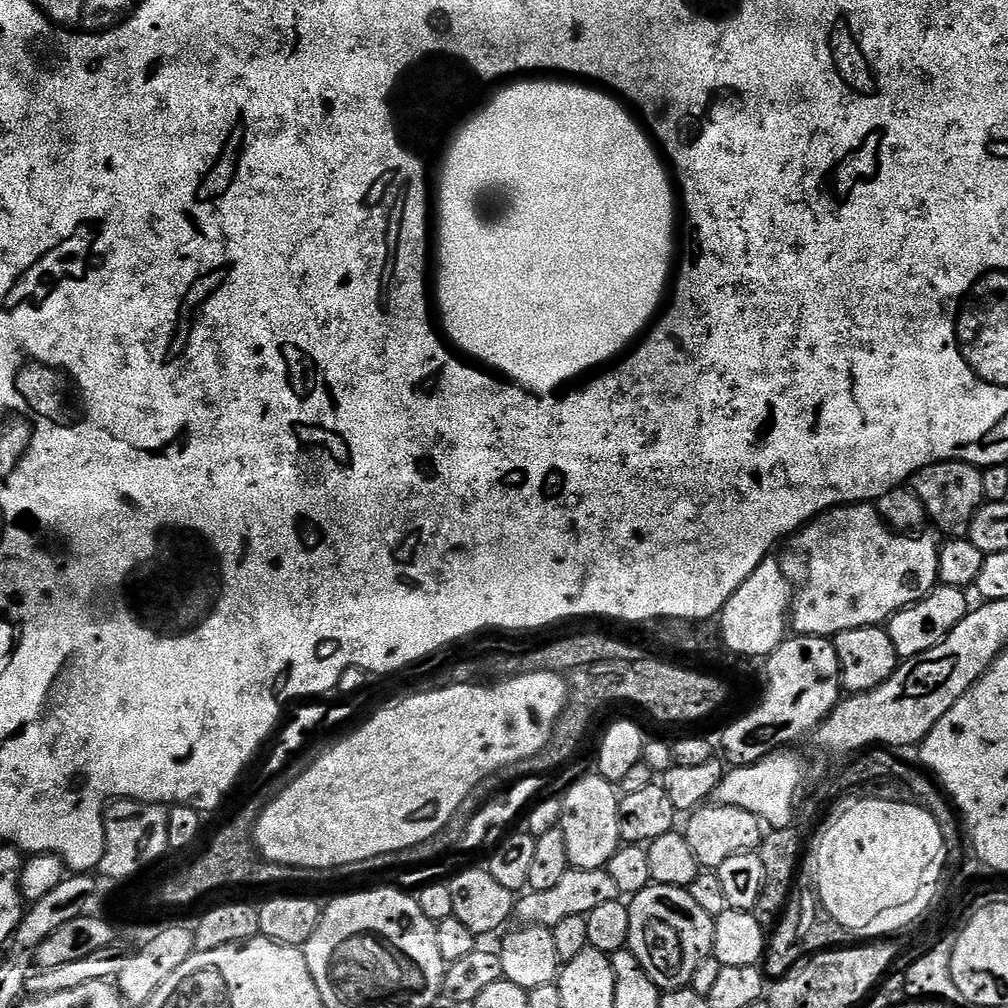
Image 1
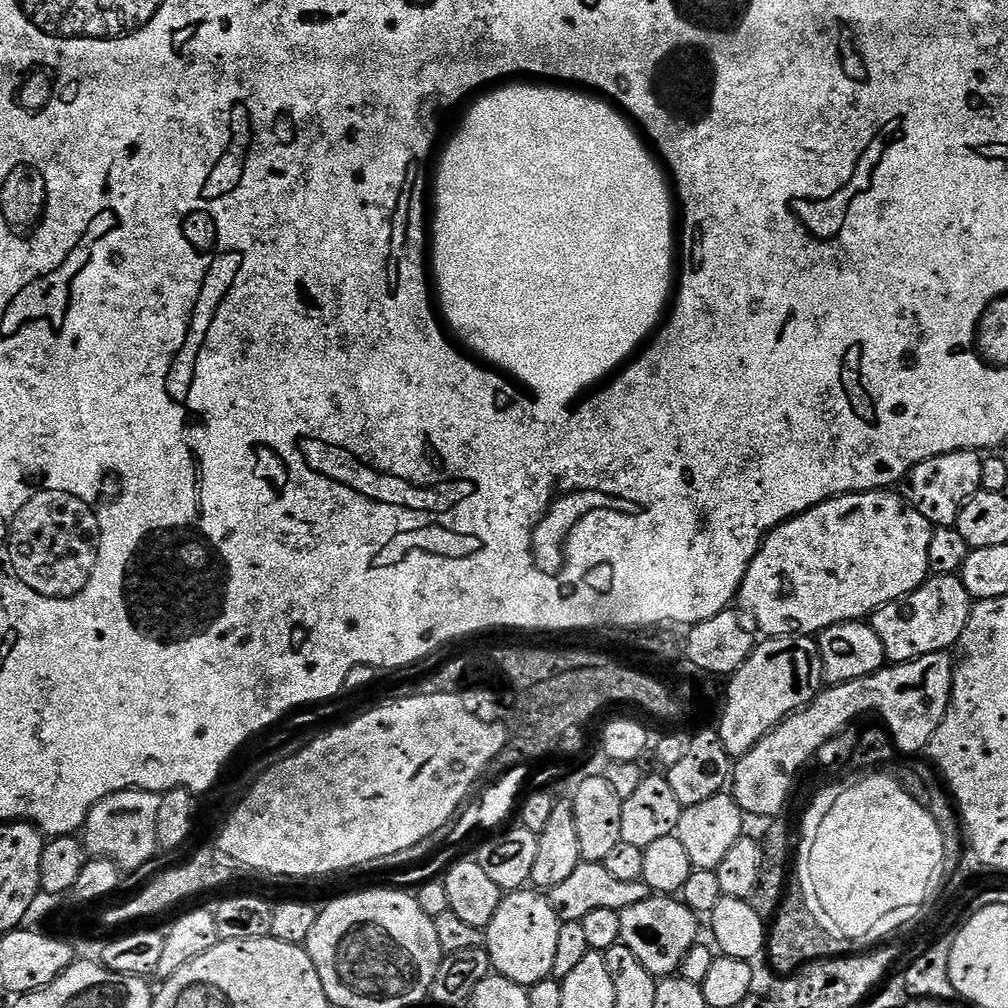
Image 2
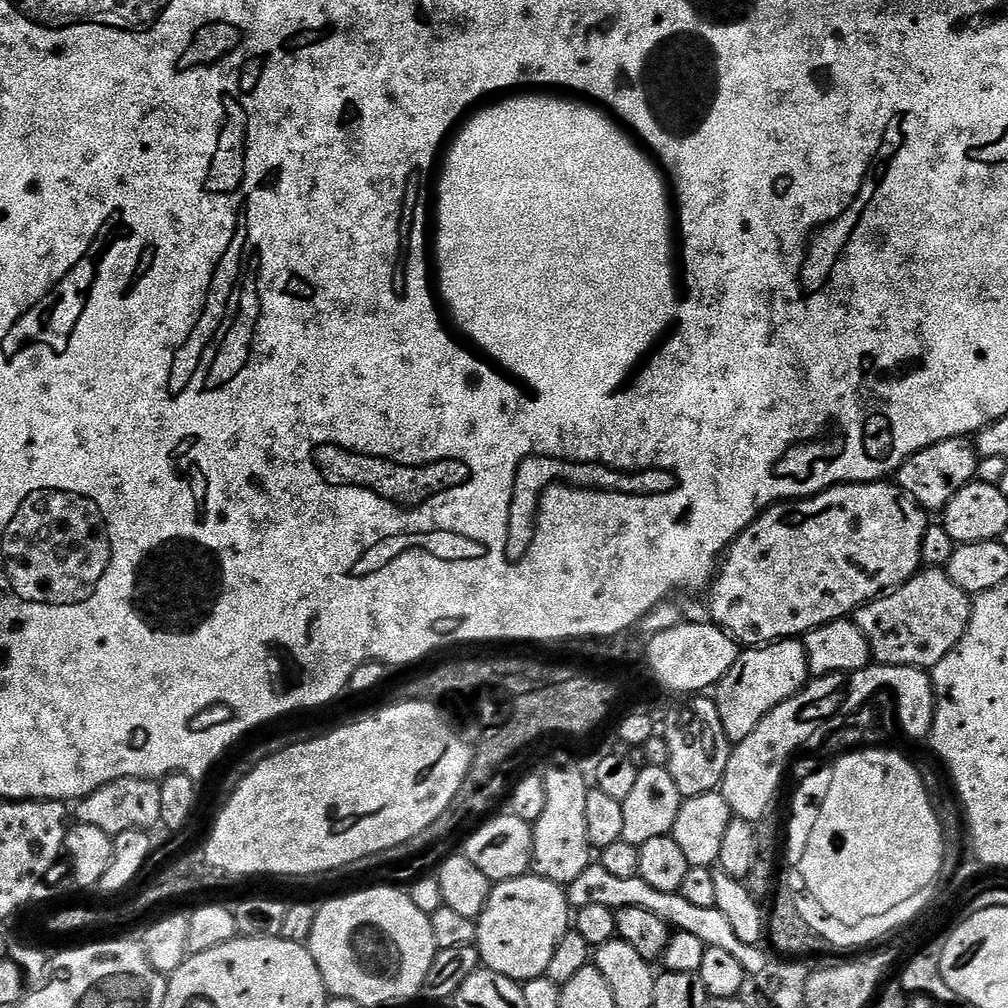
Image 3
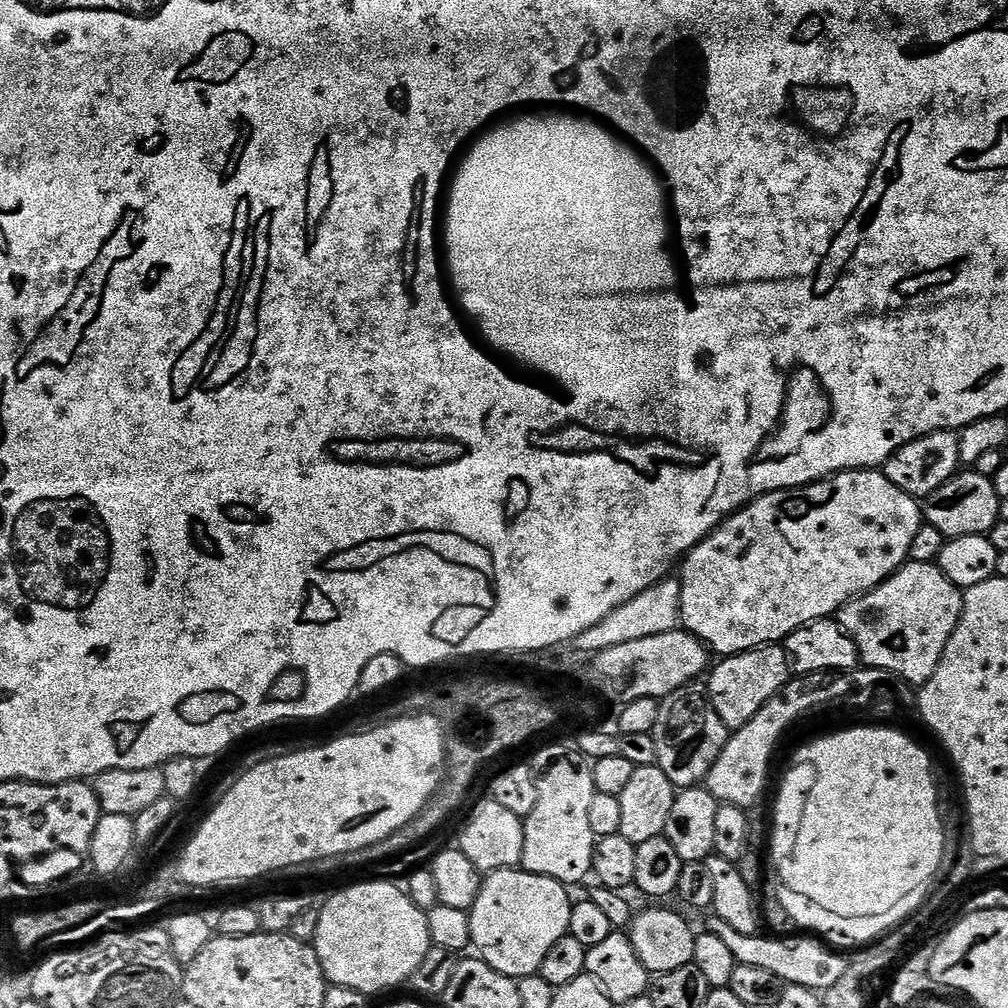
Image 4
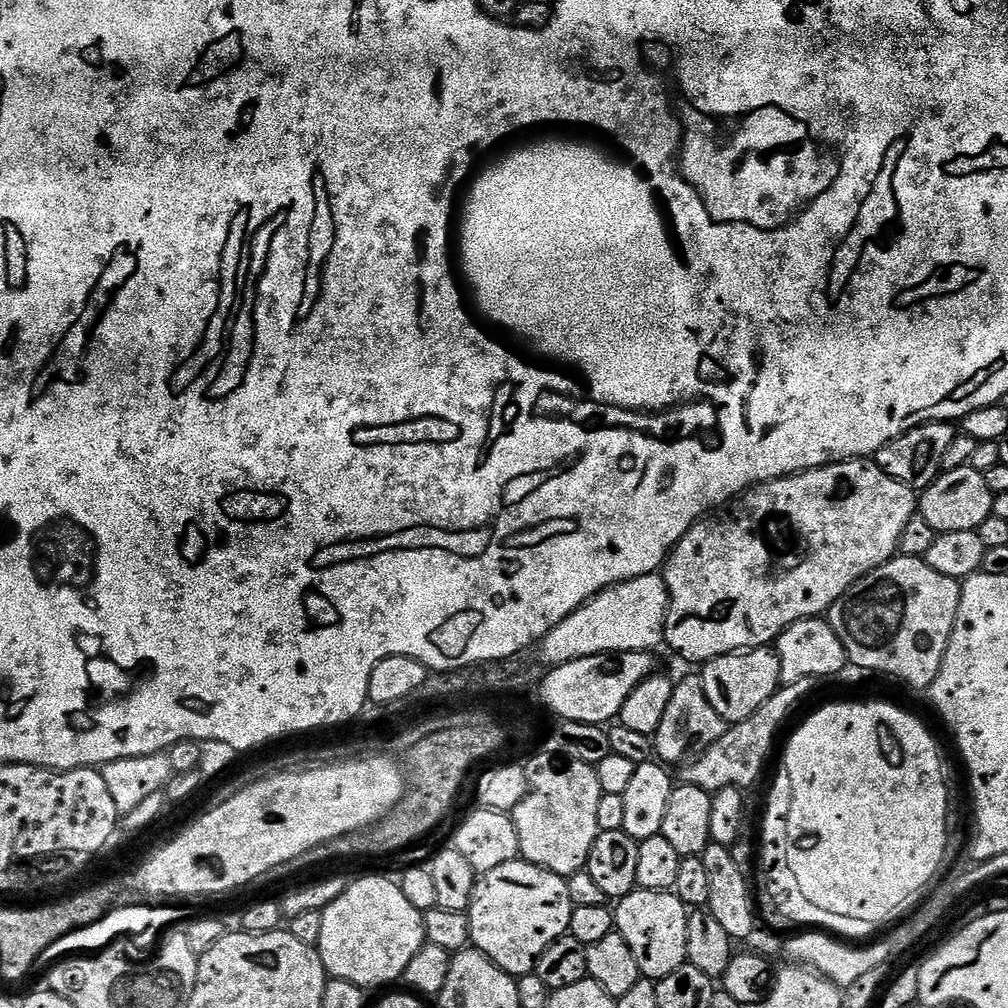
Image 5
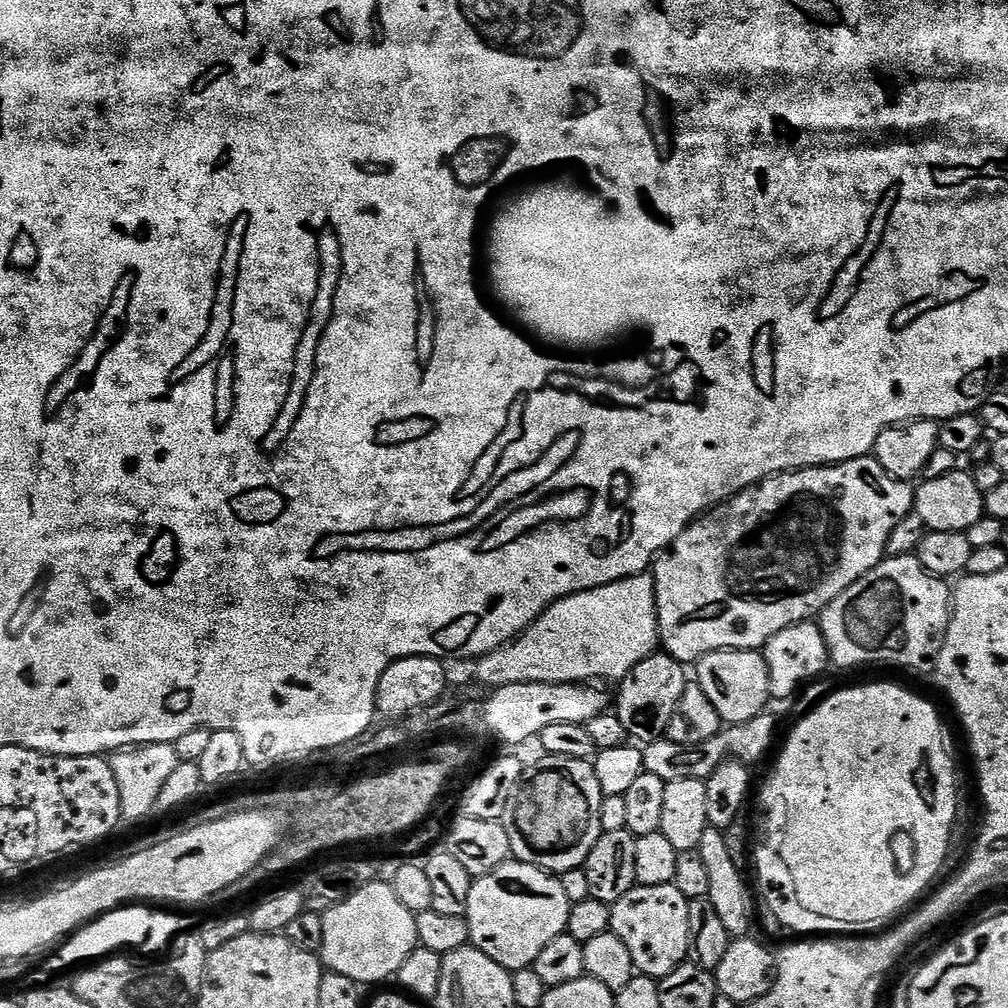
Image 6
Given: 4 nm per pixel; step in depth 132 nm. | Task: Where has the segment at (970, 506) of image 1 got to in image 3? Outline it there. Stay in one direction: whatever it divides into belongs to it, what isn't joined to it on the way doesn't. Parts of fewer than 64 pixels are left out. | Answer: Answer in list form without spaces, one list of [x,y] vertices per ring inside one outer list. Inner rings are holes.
[[[959,436],[943,440],[937,444],[926,446],[926,450],[918,450],[910,458],[902,462],[902,466],[894,473],[894,483],[915,504],[919,504],[925,513],[943,513],[944,508],[962,490],[962,486],[973,483],[976,480],[976,465],[978,457],[971,439]]]

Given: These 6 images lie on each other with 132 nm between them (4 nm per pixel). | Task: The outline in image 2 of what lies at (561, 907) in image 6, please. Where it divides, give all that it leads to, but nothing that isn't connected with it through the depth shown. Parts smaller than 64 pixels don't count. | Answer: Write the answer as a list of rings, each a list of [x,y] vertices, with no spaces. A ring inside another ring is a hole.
[[[536,890],[509,892],[503,897],[486,929],[486,947],[497,973],[515,984],[531,986],[549,979],[558,947],[559,914],[547,895]]]

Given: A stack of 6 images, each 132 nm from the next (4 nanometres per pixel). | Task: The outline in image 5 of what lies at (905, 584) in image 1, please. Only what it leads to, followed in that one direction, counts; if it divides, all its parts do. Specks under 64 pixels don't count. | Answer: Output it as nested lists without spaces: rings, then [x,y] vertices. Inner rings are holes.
[[[868,458],[844,460],[841,464],[825,464],[822,468],[797,472],[795,476],[783,476],[781,480],[757,484],[756,487],[743,493],[727,510],[697,520],[691,530],[680,539],[680,543],[673,548],[672,555],[668,557],[662,569],[662,575],[668,587],[668,613],[664,623],[666,648],[677,652],[682,659],[689,660],[692,664],[703,666],[719,656],[731,656],[750,648],[771,645],[794,622],[823,617],[828,609],[834,606],[834,602],[838,602],[838,598],[842,598],[842,594],[850,590],[850,586],[854,586],[863,576],[870,574],[875,568],[897,555],[902,530],[906,530],[906,522],[910,522],[910,518],[917,515],[917,512],[917,493],[902,482],[890,478],[890,474],[886,474]]]

